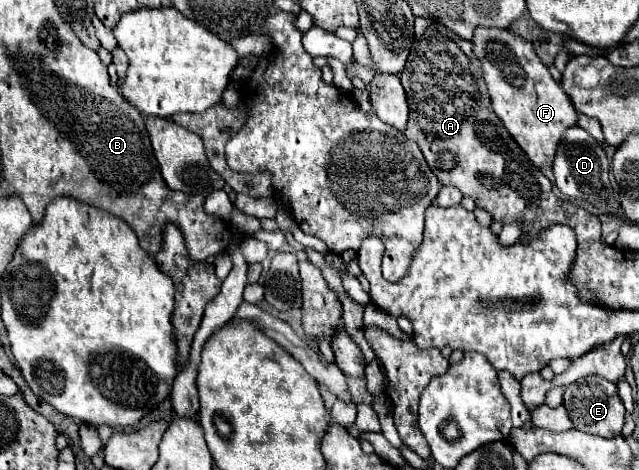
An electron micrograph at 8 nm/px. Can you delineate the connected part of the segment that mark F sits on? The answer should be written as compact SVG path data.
M475 30L473 52L483 64L495 114L499 114L507 132L533 164L539 168L553 166L563 134L577 126L579 120L569 96L561 90L559 82L551 78L547 66L539 62L531 42L525 42L509 30Z

